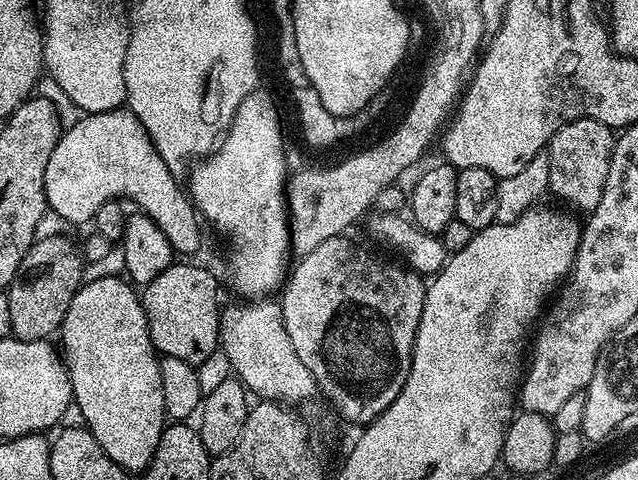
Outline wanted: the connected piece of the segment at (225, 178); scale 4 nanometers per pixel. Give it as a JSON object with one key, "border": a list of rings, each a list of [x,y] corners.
{"border":[[[258,88],[253,93],[247,95],[243,100],[243,104],[239,104],[239,108],[235,116],[233,117],[233,123],[230,124],[229,129],[226,130],[224,138],[221,139],[216,150],[212,154],[208,155],[204,160],[198,161],[196,165],[192,167],[191,173],[188,175],[189,186],[187,185],[187,193],[197,208],[198,215],[206,223],[209,222],[218,230],[221,234],[226,234],[229,237],[229,246],[233,251],[229,254],[229,278],[233,281],[235,289],[249,300],[261,300],[269,294],[273,289],[280,287],[287,278],[287,266],[285,270],[285,261],[291,258],[291,245],[290,245],[290,223],[289,212],[286,203],[286,187],[287,187],[287,171],[285,172],[285,142],[281,139],[281,118],[277,115],[277,106],[273,103],[273,98],[269,94],[264,94],[264,89]]]}

